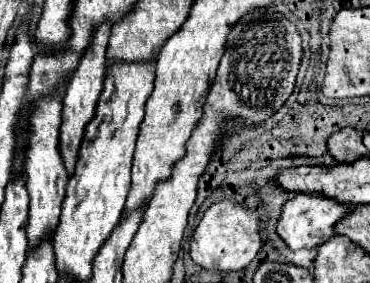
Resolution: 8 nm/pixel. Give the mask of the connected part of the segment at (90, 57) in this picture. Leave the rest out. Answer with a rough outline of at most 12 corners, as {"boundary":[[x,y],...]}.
{"boundary":[[101,25],[63,97],[59,151],[67,169],[105,79],[111,25]]}

